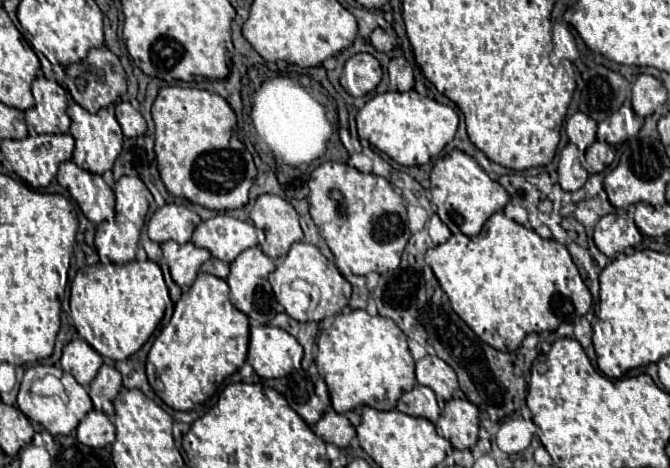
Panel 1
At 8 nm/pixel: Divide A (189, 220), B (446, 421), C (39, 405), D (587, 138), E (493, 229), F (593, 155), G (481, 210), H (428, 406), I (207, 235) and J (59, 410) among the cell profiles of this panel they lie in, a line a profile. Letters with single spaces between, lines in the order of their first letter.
A
B
C J
D
E
F
G
H
I

